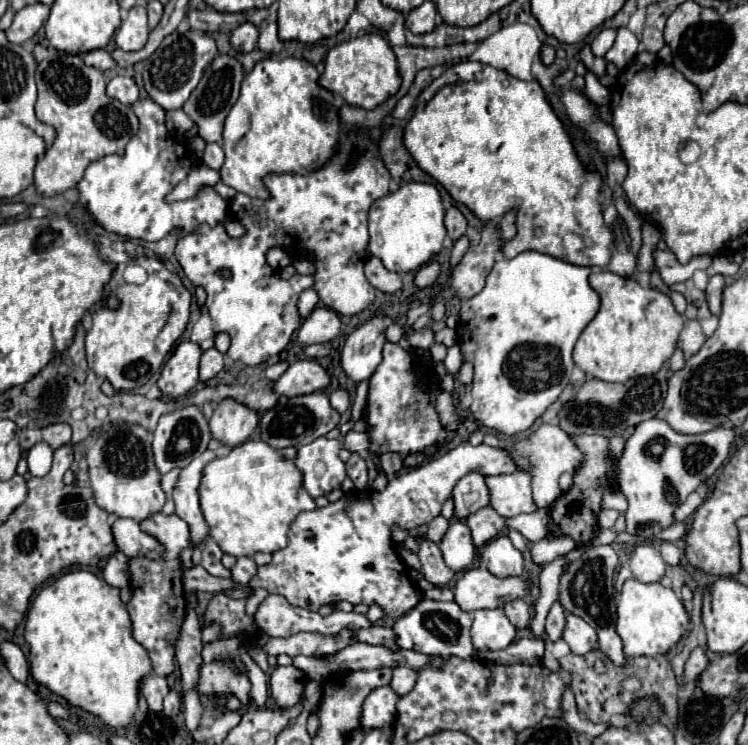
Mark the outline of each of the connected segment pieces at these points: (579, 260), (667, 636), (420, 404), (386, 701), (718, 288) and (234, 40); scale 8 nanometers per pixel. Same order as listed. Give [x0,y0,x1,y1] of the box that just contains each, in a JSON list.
[[403,61,613,265],[617,579,689,655],[367,343,455,457],[361,685,399,729],[707,275,725,315],[231,21,259,51]]

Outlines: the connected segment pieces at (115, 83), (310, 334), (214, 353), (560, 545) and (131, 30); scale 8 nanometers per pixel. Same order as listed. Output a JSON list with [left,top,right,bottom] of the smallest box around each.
[[107,75,139,105],[297,307,341,345],[199,349,223,381],[531,535,575,565],[115,5,147,51]]

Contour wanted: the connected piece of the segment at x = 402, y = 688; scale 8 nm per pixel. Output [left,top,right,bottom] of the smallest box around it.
[391,667,417,695]

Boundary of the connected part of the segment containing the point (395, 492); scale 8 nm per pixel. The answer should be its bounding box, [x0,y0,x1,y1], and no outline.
[249,441,519,619]

